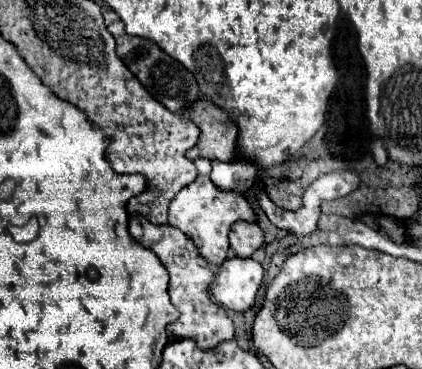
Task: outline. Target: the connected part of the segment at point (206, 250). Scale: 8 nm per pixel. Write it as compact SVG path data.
M198 176L192 184L184 186L168 208L168 222L186 232L194 240L200 256L210 264L220 264L226 259L229 250L228 233L236 220L256 220L252 206L240 192L222 190L208 176Z

